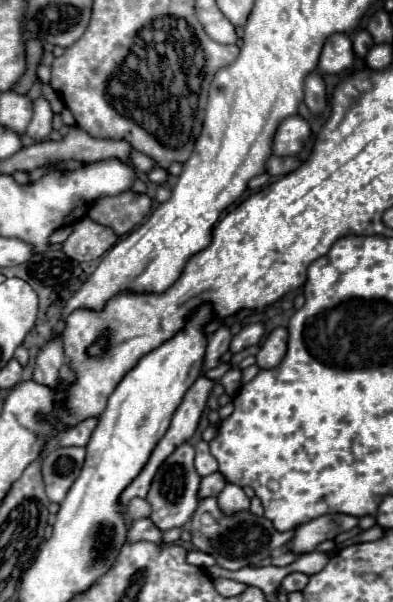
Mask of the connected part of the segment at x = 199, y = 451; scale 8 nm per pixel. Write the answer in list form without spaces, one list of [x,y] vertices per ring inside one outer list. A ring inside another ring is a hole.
[[[200,441],[196,445],[196,471],[200,477],[206,477],[214,471],[218,471],[218,463],[214,461],[212,453],[210,453],[210,447],[206,441]]]

